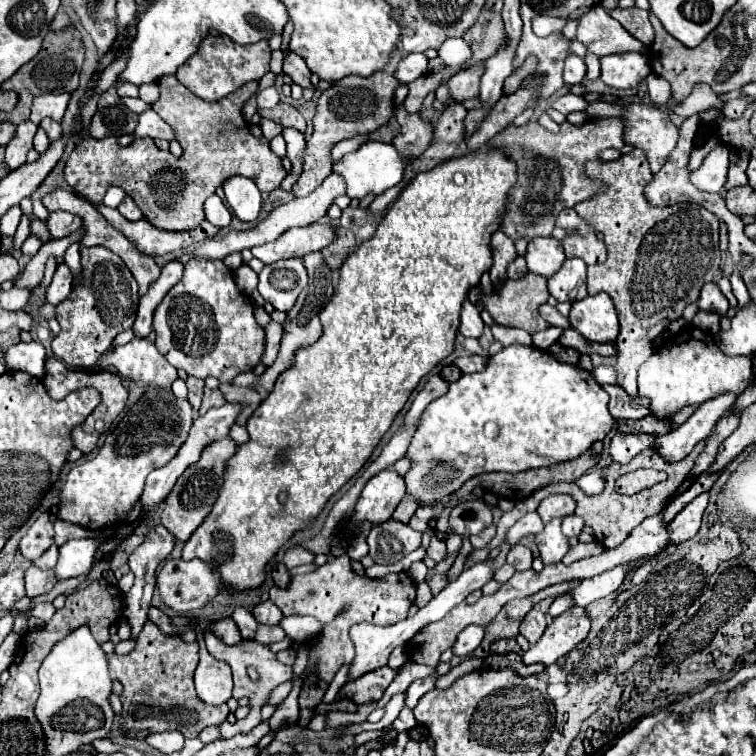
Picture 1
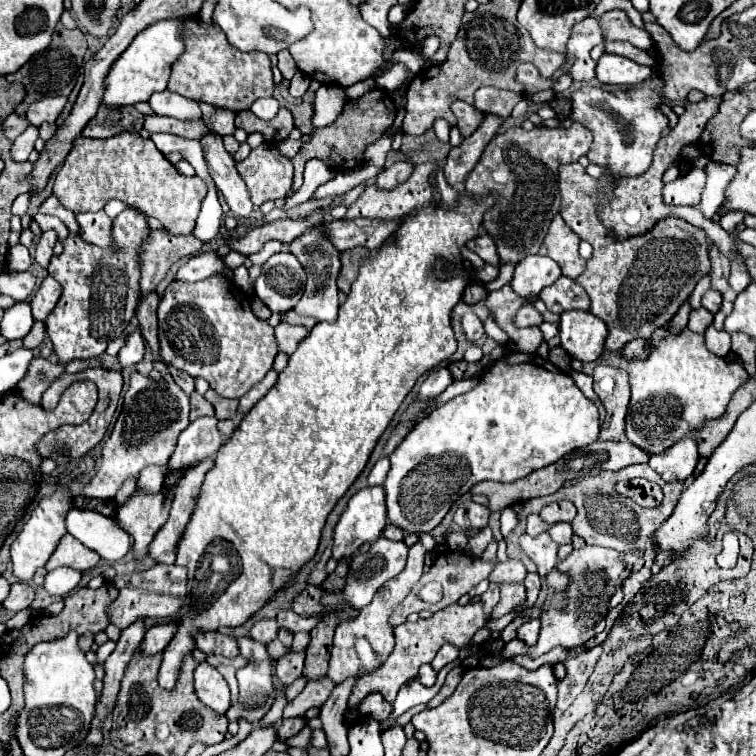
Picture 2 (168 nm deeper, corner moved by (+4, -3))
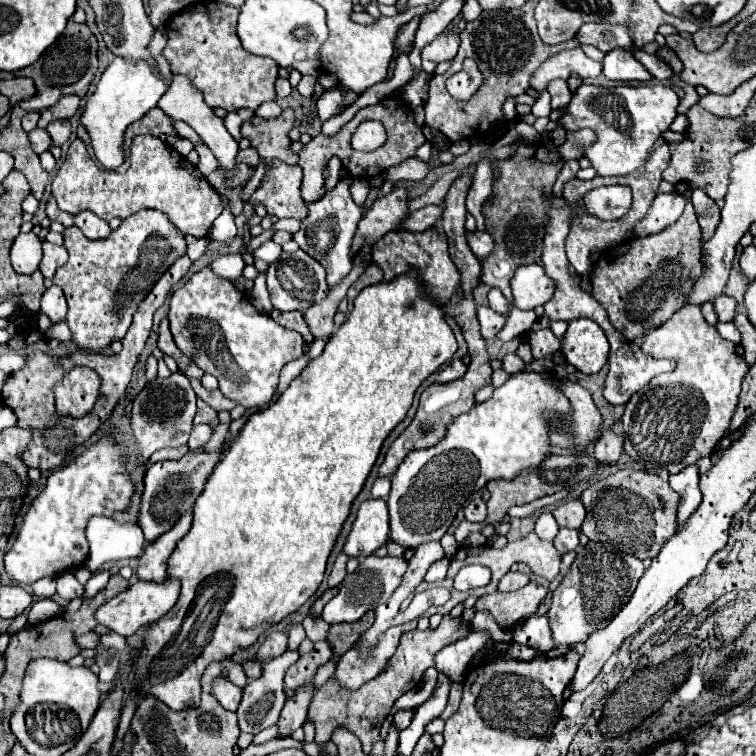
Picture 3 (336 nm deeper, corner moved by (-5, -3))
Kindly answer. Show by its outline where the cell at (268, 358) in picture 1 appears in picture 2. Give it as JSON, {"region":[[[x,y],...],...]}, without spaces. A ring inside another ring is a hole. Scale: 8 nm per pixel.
{"region":[[[278,324],[274,328],[274,336],[276,336],[276,344],[278,344],[278,352],[284,354],[292,354],[298,346],[298,342],[308,334],[308,330],[304,326],[290,326],[290,324]]]}

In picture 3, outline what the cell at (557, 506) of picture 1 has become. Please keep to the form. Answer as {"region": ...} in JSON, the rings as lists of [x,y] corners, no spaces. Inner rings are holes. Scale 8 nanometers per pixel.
{"region":[[[569,500],[569,502],[553,508],[551,514],[555,516],[559,526],[573,528],[573,530],[579,530],[585,520],[585,508],[583,508],[581,500]]]}

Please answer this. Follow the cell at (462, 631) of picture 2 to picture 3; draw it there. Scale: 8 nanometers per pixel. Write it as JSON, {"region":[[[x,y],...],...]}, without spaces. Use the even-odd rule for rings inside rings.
{"region":[[[443,616],[443,622],[437,630],[411,630],[401,636],[401,642],[397,646],[397,652],[391,656],[387,668],[377,674],[373,680],[363,684],[359,690],[347,690],[337,680],[327,680],[315,694],[311,708],[309,708],[309,720],[315,722],[315,742],[319,746],[325,746],[331,740],[331,734],[335,728],[343,726],[349,732],[353,732],[363,746],[363,752],[371,752],[371,744],[375,744],[375,736],[379,736],[381,724],[385,716],[391,712],[391,706],[399,696],[403,696],[409,690],[415,690],[421,682],[427,668],[435,666],[435,654],[457,642],[459,638],[465,638],[469,634],[469,626],[461,622],[461,618]]]}

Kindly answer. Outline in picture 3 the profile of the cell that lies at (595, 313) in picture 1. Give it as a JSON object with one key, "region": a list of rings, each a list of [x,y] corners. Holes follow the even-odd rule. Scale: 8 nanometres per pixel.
{"region":[[[579,318],[569,322],[565,338],[561,340],[561,352],[567,364],[579,372],[597,374],[607,364],[609,342],[593,320]]]}

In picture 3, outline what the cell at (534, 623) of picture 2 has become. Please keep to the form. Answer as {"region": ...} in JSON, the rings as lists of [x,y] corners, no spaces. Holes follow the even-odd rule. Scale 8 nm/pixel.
{"region":[[[531,616],[531,618],[527,618],[523,622],[523,626],[513,632],[513,640],[517,644],[535,648],[539,652],[549,652],[549,650],[555,648],[547,616]]]}

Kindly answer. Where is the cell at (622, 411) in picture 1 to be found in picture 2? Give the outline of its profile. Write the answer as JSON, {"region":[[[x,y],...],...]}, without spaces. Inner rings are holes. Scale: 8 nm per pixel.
{"region":[[[573,370],[570,371],[569,374],[572,376],[574,382],[576,382],[576,385],[580,388],[580,390],[582,390],[586,397],[594,401],[598,400],[598,396],[593,389],[594,382],[591,376],[586,375],[583,372],[576,372]]]}

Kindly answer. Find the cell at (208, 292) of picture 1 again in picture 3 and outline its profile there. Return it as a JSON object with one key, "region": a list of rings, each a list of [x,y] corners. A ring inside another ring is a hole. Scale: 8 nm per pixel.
{"region":[[[211,268],[193,274],[171,296],[169,306],[171,332],[179,350],[203,372],[217,376],[223,396],[243,408],[265,406],[277,390],[281,368],[305,352],[301,334],[283,328],[271,316],[259,314],[247,294],[235,290],[229,280],[215,276]]]}

